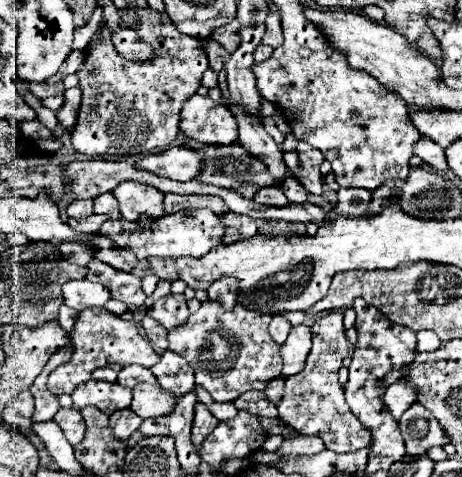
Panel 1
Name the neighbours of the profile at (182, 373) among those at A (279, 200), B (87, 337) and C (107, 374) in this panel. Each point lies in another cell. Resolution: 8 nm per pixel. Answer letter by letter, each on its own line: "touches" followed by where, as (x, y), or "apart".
A: apart
B: touches (156, 362)
C: apart

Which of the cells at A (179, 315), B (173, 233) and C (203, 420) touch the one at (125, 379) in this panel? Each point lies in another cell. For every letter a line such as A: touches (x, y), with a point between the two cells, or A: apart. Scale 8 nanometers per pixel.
A: apart
B: apart
C: apart

